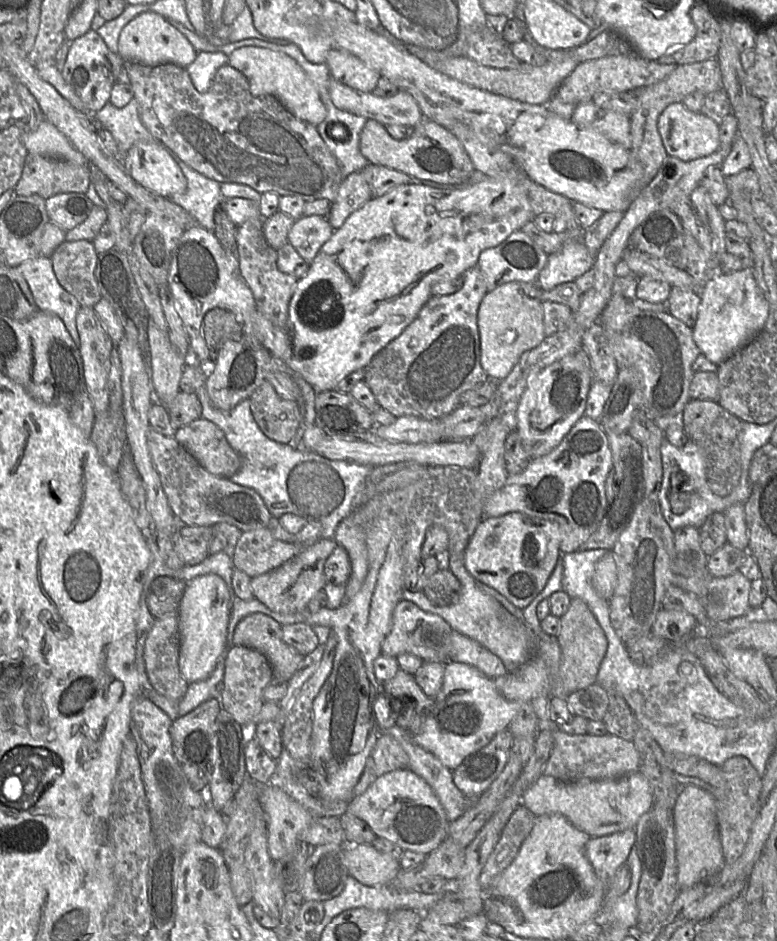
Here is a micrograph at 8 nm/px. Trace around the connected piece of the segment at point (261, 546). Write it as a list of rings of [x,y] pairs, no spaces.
[[[268,527],[241,532],[232,564],[249,577],[265,574],[300,554],[306,547],[273,537]]]

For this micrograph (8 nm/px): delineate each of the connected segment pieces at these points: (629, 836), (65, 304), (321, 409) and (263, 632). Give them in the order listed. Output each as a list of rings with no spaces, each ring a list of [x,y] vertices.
[[[634,829],[590,837],[586,843],[587,858],[605,888],[619,867],[625,864],[634,843]]]
[[[51,257],[29,259],[17,266],[17,270],[28,283],[38,309],[57,315],[79,348],[76,316],[81,304],[58,282]]]
[[[331,389],[317,392],[314,425],[332,435],[359,433],[373,429],[374,419],[350,393]]]
[[[263,613],[250,614],[235,627],[232,645],[245,646],[259,651],[271,664],[274,677],[289,681],[305,656],[284,641],[281,628],[279,622]]]

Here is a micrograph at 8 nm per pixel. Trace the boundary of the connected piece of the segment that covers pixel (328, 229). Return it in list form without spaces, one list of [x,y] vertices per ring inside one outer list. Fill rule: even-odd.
[[[301,216],[288,233],[288,243],[310,264],[333,232],[334,228],[325,216]]]

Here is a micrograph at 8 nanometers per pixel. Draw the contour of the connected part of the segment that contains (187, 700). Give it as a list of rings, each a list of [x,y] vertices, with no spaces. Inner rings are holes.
[[[220,659],[215,670],[207,679],[189,684],[185,696],[180,700],[179,716],[189,713],[210,698],[218,698],[216,685],[223,682],[224,673],[224,661]]]

